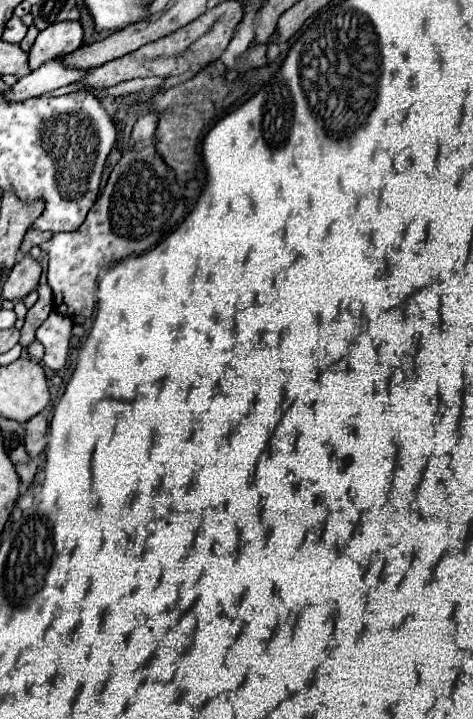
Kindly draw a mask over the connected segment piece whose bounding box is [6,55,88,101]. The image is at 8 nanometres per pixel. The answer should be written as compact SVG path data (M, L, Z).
M64 57L50 59L48 63L42 63L36 71L22 77L12 89L6 93L8 101L24 101L30 97L38 97L50 91L56 91L58 87L76 83L88 75L86 69L76 69L64 65Z

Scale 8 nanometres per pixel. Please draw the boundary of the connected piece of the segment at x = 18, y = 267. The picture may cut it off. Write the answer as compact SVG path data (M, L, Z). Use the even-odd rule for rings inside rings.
M24 255L10 271L4 287L2 287L2 297L4 299L22 299L26 297L30 291L34 291L38 287L38 279L40 279L40 263L36 259L32 259L30 255Z

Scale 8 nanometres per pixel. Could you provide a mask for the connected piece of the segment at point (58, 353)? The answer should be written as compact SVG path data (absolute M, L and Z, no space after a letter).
M52 311L48 319L38 327L36 339L44 345L44 365L58 371L66 365L68 355L68 343L72 337L72 319L66 315L60 315L58 311Z

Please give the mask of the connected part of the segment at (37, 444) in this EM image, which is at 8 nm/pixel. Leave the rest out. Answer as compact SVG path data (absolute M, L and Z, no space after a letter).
M42 413L34 415L32 419L26 421L26 439L24 439L24 447L28 451L30 457L38 457L44 449L46 449L46 429L48 429L48 421Z

